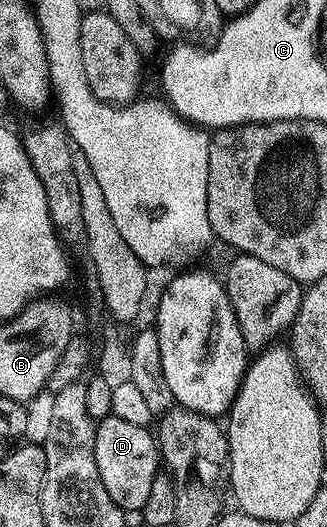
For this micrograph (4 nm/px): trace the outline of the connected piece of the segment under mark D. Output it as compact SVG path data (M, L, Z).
M114 415L98 418L95 426L95 458L101 483L105 483L109 499L124 511L141 511L145 507L145 499L149 499L153 479L161 467L157 437L149 430L147 425L129 423Z

